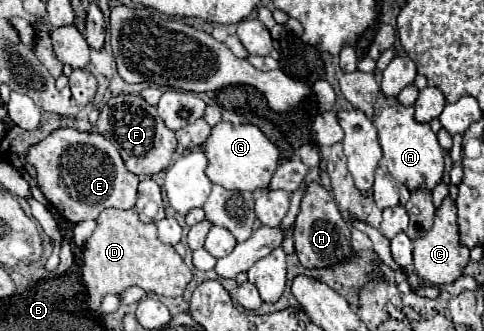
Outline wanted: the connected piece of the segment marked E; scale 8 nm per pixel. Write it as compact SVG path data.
M57 128L27 150L27 162L37 170L39 190L69 222L95 220L105 208L129 210L135 206L139 176L131 174L119 150L97 132Z

